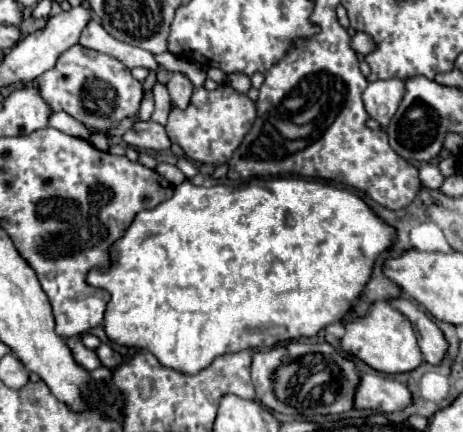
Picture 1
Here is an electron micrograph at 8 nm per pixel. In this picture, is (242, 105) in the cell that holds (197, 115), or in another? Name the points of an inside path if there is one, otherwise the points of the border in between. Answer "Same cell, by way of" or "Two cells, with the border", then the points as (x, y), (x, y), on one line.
Same cell, by way of (214, 120)

